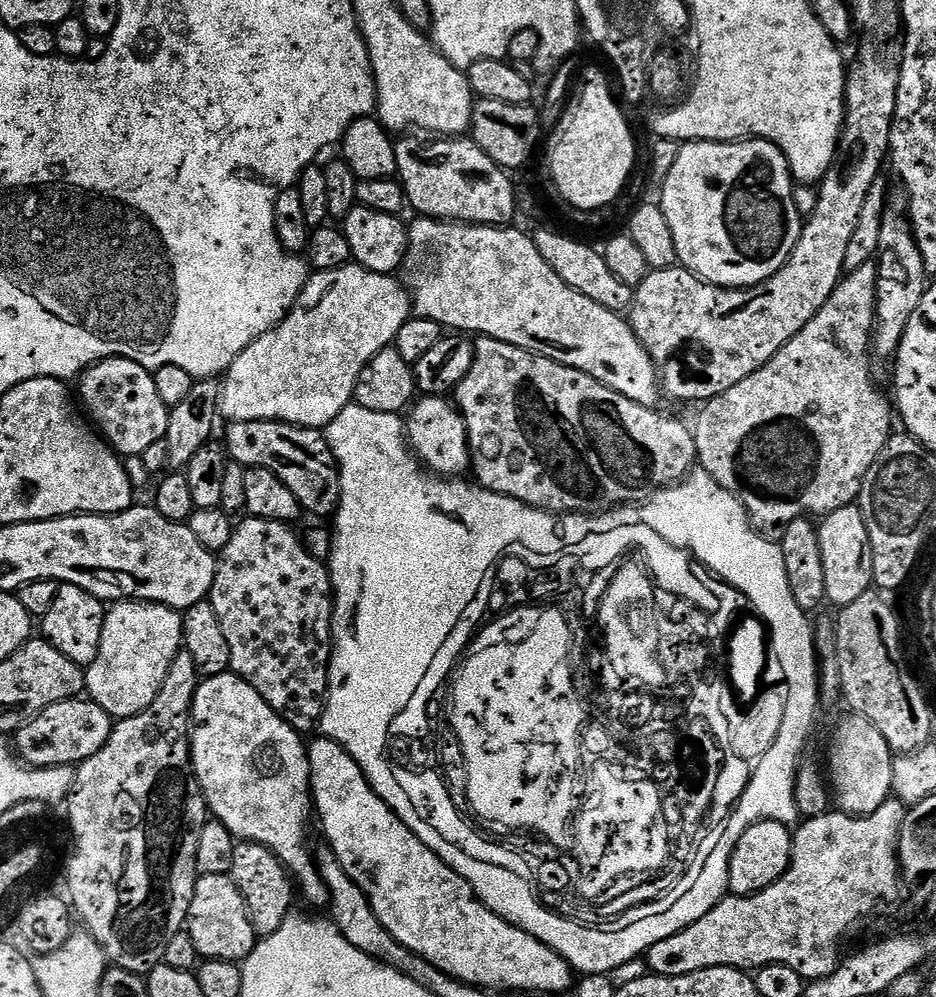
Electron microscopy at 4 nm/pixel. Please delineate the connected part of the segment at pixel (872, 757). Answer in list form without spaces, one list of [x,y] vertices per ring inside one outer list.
[[[856,713],[848,714],[834,730],[828,752],[828,780],[837,809],[848,815],[873,813],[892,793],[894,753],[873,723]]]

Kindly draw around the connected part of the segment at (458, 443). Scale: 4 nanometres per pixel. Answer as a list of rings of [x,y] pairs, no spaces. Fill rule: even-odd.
[[[442,396],[417,399],[406,416],[406,435],[416,459],[429,472],[445,478],[460,478],[469,471],[472,452],[468,449],[466,422],[451,399]]]

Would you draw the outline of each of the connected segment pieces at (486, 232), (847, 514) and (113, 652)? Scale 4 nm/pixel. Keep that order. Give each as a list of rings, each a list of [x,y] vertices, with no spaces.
[[[431,216],[416,218],[413,224],[409,223],[407,225],[407,230],[408,252],[404,256],[402,265],[402,280],[412,297],[412,307],[415,315],[430,318],[434,322],[441,324],[445,330],[455,330],[460,334],[473,334],[472,332],[476,332],[475,334],[480,336],[489,336],[490,338],[498,338],[502,342],[510,342],[510,346],[525,348],[531,352],[542,354],[554,362],[562,362],[574,370],[582,370],[586,374],[590,374],[590,378],[610,386],[618,394],[622,394],[642,406],[656,408],[659,405],[660,396],[662,397],[659,371],[648,351],[642,346],[640,339],[634,334],[631,323],[621,313],[606,310],[606,306],[598,306],[598,302],[590,302],[590,298],[586,298],[586,294],[578,294],[578,290],[566,286],[566,282],[562,282],[560,275],[548,265],[546,258],[542,258],[535,239],[531,235],[527,236],[526,233],[519,232],[516,226],[457,224],[451,220],[433,220]]]
[[[848,504],[829,512],[819,521],[818,531],[822,546],[822,567],[826,574],[827,603],[845,608],[850,602],[862,598],[873,587],[874,558],[870,546],[870,530],[866,530],[866,518],[856,504]]]
[[[116,602],[105,611],[98,658],[86,668],[87,695],[113,718],[133,716],[158,694],[170,662],[184,643],[184,618],[175,608],[151,602]]]

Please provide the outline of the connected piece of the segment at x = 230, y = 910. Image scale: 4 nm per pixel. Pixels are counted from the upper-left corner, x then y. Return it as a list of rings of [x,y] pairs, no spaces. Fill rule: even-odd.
[[[210,874],[196,881],[194,898],[190,902],[186,931],[194,942],[194,950],[204,960],[235,960],[242,962],[254,950],[256,931],[238,886],[231,875]]]

